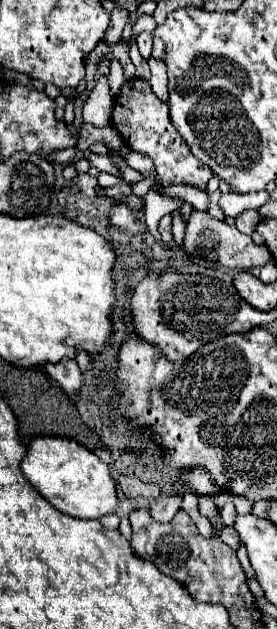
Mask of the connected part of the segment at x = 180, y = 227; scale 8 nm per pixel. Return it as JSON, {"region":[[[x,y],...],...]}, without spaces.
{"region":[[[174,215],[172,220],[172,234],[177,247],[183,244],[187,223],[181,218],[180,215]]]}

